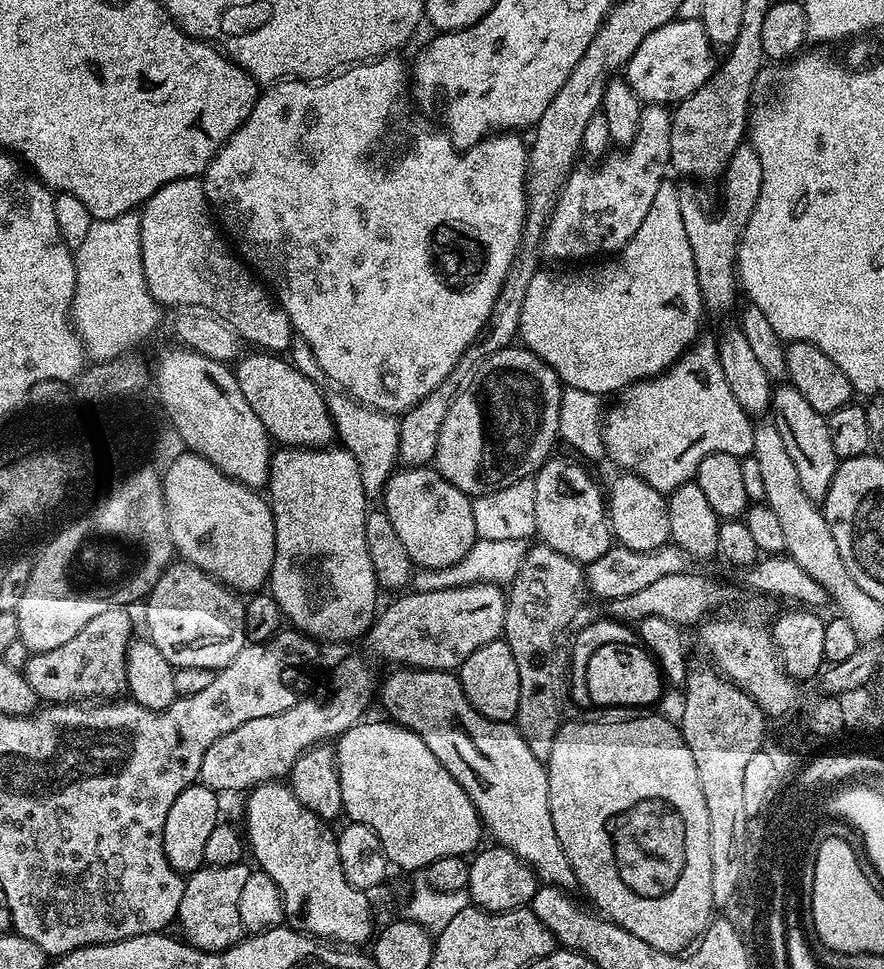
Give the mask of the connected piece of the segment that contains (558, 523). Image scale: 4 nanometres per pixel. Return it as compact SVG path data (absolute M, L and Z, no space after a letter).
M548 459L534 477L535 535L546 546L558 550L558 554L566 554L566 558L587 566L614 547L612 529L608 527L606 496L580 465L572 460L556 459Z

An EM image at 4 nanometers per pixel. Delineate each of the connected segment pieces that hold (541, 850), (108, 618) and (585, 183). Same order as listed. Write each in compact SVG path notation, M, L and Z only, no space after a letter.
M397 667L396 672L392 672L384 681L378 684L378 704L389 712L391 719L395 723L402 725L404 728L410 729L414 734L418 734L418 738L422 738L422 742L426 742L426 746L430 746L430 751L434 754L434 758L438 758L438 762L442 762L442 766L446 766L446 770L450 770L450 778L454 778L454 782L458 782L458 786L462 786L462 790L466 790L466 794L470 798L470 802L474 802L474 810L480 816L483 827L493 836L492 840L497 845L510 849L518 859L532 868L536 879L544 886L555 886L565 890L572 890L577 887L574 878L574 870L570 866L570 858L566 858L566 850L562 850L562 842L558 842L558 834L554 830L554 818L550 818L550 786L548 785L548 770L545 761L534 758L534 754L530 750L530 746L526 746L526 738L522 738L522 734L517 730L515 723L507 720L491 720L482 714L478 714L478 710L474 710L474 706L470 706L470 702L466 698L466 694L460 685L460 677L455 671L435 672L432 668L406 668Z
M123 607L106 610L98 618L86 622L70 642L54 650L34 652L22 670L41 701L54 704L73 702L111 702L128 691L126 662L128 646L134 639L132 620Z
M647 105L641 114L637 136L632 144L605 155L597 163L601 163L597 168L573 168L554 206L550 226L546 228L542 253L545 261L588 262L593 258L608 258L622 251L626 242L638 234L638 226L642 226L646 210L654 206L654 194L658 194L658 186L662 186L670 172L671 121L665 105Z

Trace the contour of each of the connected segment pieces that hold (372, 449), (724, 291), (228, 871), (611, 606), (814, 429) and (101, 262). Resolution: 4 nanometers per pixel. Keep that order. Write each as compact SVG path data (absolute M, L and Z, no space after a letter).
M293 339L288 351L288 360L293 368L296 368L304 377L310 378L319 388L323 401L326 402L328 413L331 414L339 443L345 448L345 451L351 453L358 464L363 493L370 500L379 499L383 495L388 479L396 466L399 419L393 413L368 408L353 399L346 388L339 384L339 381L326 375L325 371L318 365L318 360L314 358L309 344L304 340Z
M742 142L728 158L728 166L722 177L724 183L724 209L715 220L708 216L702 201L688 182L681 183L679 209L682 210L682 226L686 226L686 238L690 238L690 250L694 254L694 266L698 274L700 298L705 309L712 312L728 312L735 309L736 292L738 296L738 265L736 250L740 246L740 236L744 227L750 222L750 214L754 214L754 206L758 206L758 198L762 190L762 162L751 143Z
M247 863L234 866L202 867L185 879L182 902L178 906L178 925L184 933L183 939L193 948L203 952L224 952L243 940L246 931L238 916L238 898L245 886L246 878L253 872Z
M689 570L678 574L666 574L666 578L658 578L658 582L646 586L646 590L626 594L626 598L608 600L607 615L621 622L639 622L642 618L653 616L666 618L666 622L674 622L681 626L699 625L709 616L727 609L724 607L735 598L736 588L732 584L719 584L718 581L710 580L706 576L695 576L694 572Z
M784 382L772 389L770 405L770 423L782 434L782 443L798 469L798 478L802 481L802 490L806 490L806 498L823 502L830 490L830 482L834 480L838 463L834 454L834 446L830 443L830 430L825 413L814 410L802 394L791 384Z
M127 212L113 220L93 220L86 242L75 249L76 289L72 299L72 326L84 341L84 351L93 361L104 361L133 351L132 347L146 339L160 324L162 305L150 294L146 274L142 270L142 234L140 217Z

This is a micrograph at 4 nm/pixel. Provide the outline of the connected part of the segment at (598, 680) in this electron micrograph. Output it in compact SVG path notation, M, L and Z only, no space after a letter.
M639 643L607 644L598 646L594 654L590 654L590 662L586 666L586 686L588 698L595 704L617 704L624 708L627 704L652 704L660 696L660 684L662 685L662 673L653 657Z

